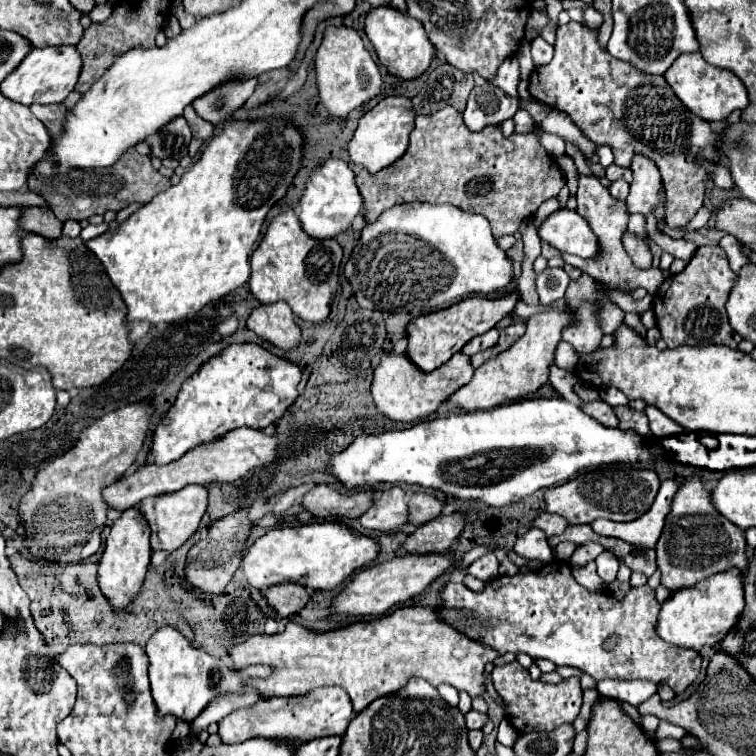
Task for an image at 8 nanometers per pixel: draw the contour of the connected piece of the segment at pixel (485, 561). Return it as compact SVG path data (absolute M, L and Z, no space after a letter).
M487 553L481 559L477 559L475 563L471 563L467 567L467 573L481 579L481 581L489 581L495 579L499 575L499 561L495 557L495 553Z

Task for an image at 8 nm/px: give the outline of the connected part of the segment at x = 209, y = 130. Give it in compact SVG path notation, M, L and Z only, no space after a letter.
M191 105L185 107L183 117L187 119L187 123L189 123L195 139L201 139L201 141L209 141L209 139L211 139L211 135L213 135L213 125L211 125L211 123L205 123L205 121L195 113L195 109L193 109Z

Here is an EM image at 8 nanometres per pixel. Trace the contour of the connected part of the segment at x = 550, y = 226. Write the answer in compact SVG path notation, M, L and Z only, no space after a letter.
M559 209L551 213L539 227L539 237L561 253L577 257L597 257L597 237L593 235L587 221L571 209Z

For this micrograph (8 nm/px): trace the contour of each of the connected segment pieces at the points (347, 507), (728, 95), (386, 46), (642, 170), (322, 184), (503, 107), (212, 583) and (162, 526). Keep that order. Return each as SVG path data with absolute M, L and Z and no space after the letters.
M315 485L305 497L303 505L315 517L361 517L373 503L373 491L363 489L351 495L343 495L335 491L331 485Z
M685 53L679 55L679 59L675 59L675 63L667 69L665 73L665 81L671 85L671 89L675 91L675 95L679 97L679 101L693 111L695 115L699 115L701 119L713 123L713 121L723 121L731 111L735 109L745 109L749 99L747 99L747 89L741 83L741 79L729 71L729 69L719 69L709 65L701 53Z
M389 5L369 11L367 21L365 21L365 33L369 41L373 43L373 49L381 65L385 65L391 75L401 77L401 79L417 79L429 67L435 55L435 47L429 43L421 23L417 23L407 13L401 13Z
M633 155L631 171L633 171L633 183L631 183L631 193L627 197L629 211L647 215L649 211L655 209L655 217L663 219L665 199L661 199L659 195L661 175L653 159L649 159L647 155Z
M331 157L311 171L295 211L307 235L315 239L325 239L325 237L337 237L339 233L347 231L359 209L361 209L361 195L355 185L353 169L349 169L349 165L343 159Z
M483 83L473 87L463 111L463 121L471 131L481 131L487 125L497 125L511 119L517 109L517 99L509 97L493 83Z
M239 507L235 513L215 521L209 531L207 537L197 541L189 555L187 555L187 565L185 565L185 577L187 581L207 593L223 593L229 579L233 577L233 573L239 569L241 559L245 555L245 541L251 533L251 521L249 521L249 509L247 507Z
M189 485L181 491L173 491L169 495L159 495L153 499L143 499L139 503L139 509L143 511L149 527L151 527L151 547L153 549L165 549L175 551L181 547L199 527L199 521L207 509L207 487L205 485Z

